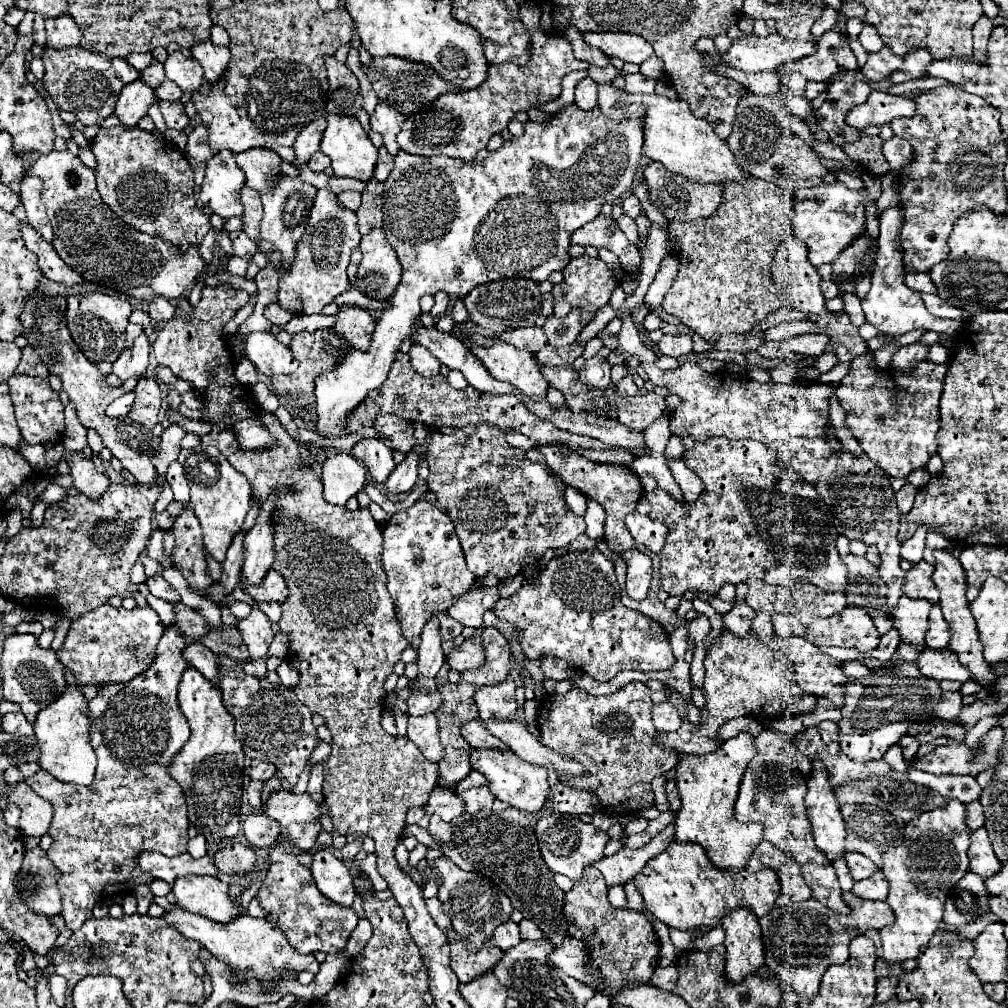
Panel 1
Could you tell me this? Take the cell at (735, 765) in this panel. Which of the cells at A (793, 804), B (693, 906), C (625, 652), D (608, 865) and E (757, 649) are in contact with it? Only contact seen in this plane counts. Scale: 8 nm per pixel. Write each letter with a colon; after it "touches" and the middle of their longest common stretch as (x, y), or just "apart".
A: touches (738, 791)
B: touches (707, 855)
C: apart
D: touches (674, 831)
E: touches (702, 753)

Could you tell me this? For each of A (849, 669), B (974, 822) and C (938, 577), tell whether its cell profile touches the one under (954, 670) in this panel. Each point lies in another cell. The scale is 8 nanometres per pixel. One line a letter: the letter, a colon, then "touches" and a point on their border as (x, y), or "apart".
A: apart
B: apart
C: touches (961, 662)

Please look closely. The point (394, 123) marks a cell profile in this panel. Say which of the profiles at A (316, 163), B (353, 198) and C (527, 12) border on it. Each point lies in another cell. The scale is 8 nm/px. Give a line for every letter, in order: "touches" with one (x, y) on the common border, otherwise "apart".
A: apart
B: apart
C: touches (399, 134)

